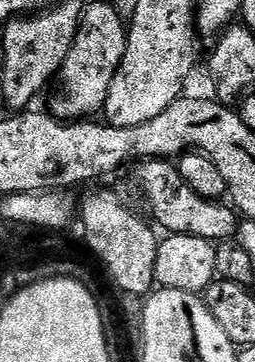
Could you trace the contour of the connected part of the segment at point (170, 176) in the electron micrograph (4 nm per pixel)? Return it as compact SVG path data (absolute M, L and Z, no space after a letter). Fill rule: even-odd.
M145 159L135 164L132 179L144 198L150 214L156 218L155 226L169 235L189 235L209 241L231 240L236 234L238 215L231 206L223 207L223 202L199 196L182 179L177 164L163 159Z

